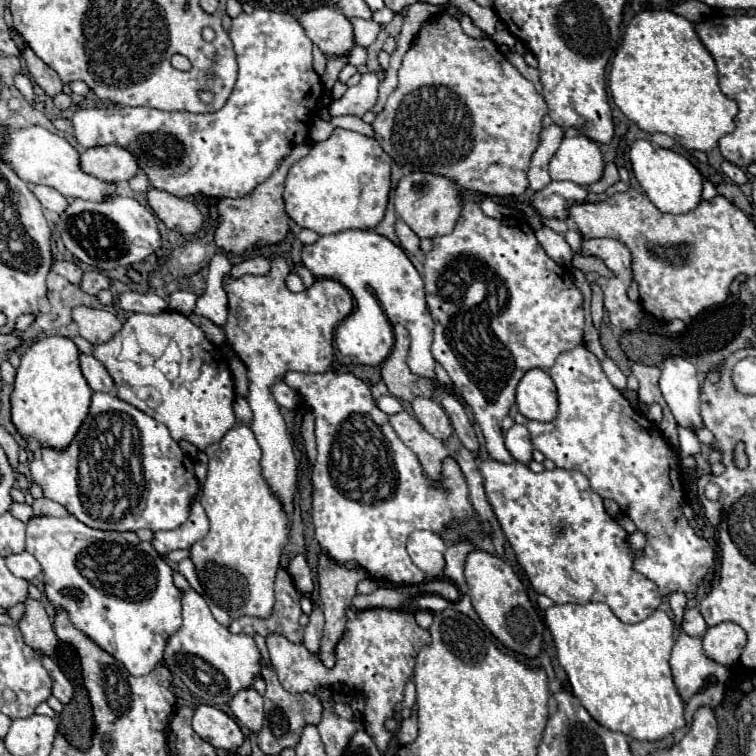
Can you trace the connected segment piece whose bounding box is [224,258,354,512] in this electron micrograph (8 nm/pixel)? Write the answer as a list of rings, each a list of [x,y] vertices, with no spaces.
[[[274,258],[266,276],[244,274],[232,278],[226,274],[224,290],[228,294],[226,340],[248,370],[248,404],[254,412],[250,428],[262,448],[262,472],[284,510],[292,512],[298,468],[284,416],[270,388],[282,382],[284,374],[290,370],[306,374],[324,374],[332,370],[334,328],[352,312],[354,298],[346,286],[326,278],[316,278],[310,288],[294,294],[286,288],[288,274],[288,262],[284,258]]]

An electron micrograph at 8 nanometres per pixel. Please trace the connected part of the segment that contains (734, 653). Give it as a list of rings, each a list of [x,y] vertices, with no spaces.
[[[722,622],[708,628],[702,636],[702,648],[708,658],[722,666],[732,666],[746,646],[746,632],[734,622]]]

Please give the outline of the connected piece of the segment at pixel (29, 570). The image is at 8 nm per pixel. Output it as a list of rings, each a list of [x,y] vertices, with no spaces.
[[[20,552],[20,554],[12,554],[6,558],[6,564],[10,568],[10,572],[18,578],[24,578],[24,580],[32,580],[40,574],[40,564],[36,562],[36,558],[28,552]]]

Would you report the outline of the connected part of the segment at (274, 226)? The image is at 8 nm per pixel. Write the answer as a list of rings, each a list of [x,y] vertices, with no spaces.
[[[300,144],[294,146],[292,152],[280,162],[280,166],[274,170],[274,174],[264,180],[260,186],[256,186],[250,194],[244,198],[222,198],[218,204],[220,212],[220,226],[216,230],[216,244],[228,254],[242,254],[250,246],[264,246],[280,242],[288,234],[288,214],[284,210],[284,180],[290,170],[290,166],[308,154],[308,146]]]

